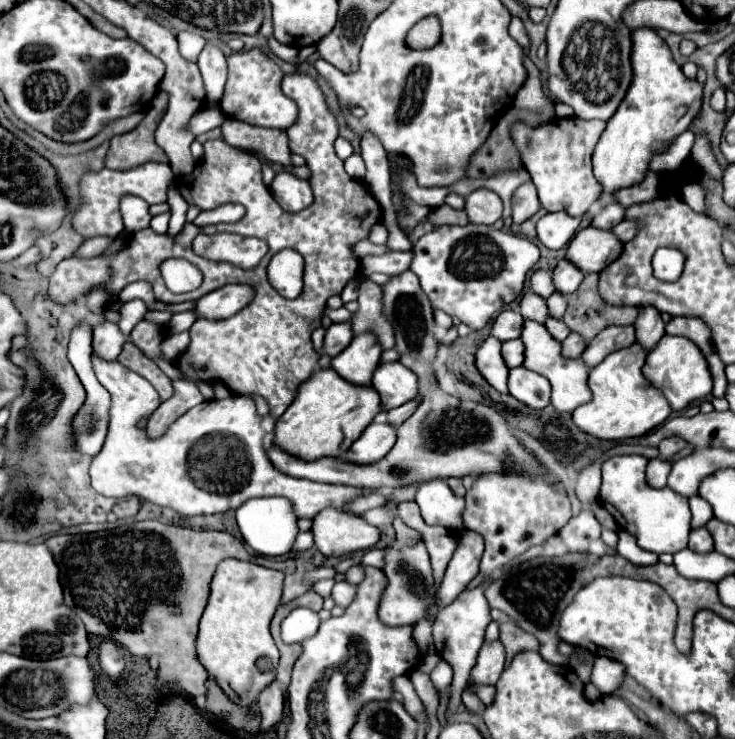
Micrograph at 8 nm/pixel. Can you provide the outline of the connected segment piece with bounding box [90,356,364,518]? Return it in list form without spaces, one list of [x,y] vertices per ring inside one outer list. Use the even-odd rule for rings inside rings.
[[[92,356],[92,362],[94,362],[94,372],[98,382],[112,396],[112,404],[108,410],[108,434],[106,434],[102,450],[94,456],[90,466],[92,488],[98,494],[104,494],[110,498],[138,496],[158,506],[168,506],[182,516],[218,514],[218,512],[224,512],[224,508],[242,506],[244,500],[248,498],[284,496],[292,502],[294,514],[298,518],[312,518],[324,508],[342,508],[346,502],[350,502],[352,498],[364,492],[364,490],[340,486],[340,484],[318,484],[312,480],[300,480],[276,470],[264,450],[264,442],[262,442],[264,430],[260,428],[260,416],[256,414],[256,406],[252,398],[230,396],[226,400],[210,400],[208,404],[202,402],[194,406],[192,410],[188,410],[186,414],[182,414],[174,424],[170,424],[168,430],[160,438],[148,438],[148,434],[144,432],[144,428],[138,426],[138,422],[148,418],[158,408],[160,398],[156,390],[150,386],[150,382],[126,370],[126,366],[118,364],[116,360],[106,362]]]

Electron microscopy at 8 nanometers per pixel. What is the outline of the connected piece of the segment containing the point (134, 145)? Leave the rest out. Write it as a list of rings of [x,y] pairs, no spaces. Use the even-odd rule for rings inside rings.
[[[158,92],[152,100],[146,118],[130,134],[122,134],[110,140],[106,152],[106,166],[112,170],[126,170],[146,162],[160,162],[160,148],[156,146],[154,132],[160,122],[160,100],[166,100],[166,94]]]

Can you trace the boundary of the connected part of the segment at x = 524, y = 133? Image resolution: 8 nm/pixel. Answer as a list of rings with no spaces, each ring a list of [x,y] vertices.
[[[576,116],[554,118],[542,126],[530,126],[522,120],[516,120],[510,126],[510,136],[520,152],[522,166],[530,172],[532,182],[538,188],[540,204],[546,212],[564,210],[570,216],[584,216],[600,198],[602,184],[592,174],[590,158],[604,128],[606,122],[602,120],[582,120]]]

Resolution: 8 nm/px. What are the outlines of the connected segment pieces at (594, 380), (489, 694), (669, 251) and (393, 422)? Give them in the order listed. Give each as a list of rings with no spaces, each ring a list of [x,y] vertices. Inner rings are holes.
[[[632,344],[628,348],[612,352],[604,362],[592,368],[588,376],[592,400],[572,412],[572,422],[582,432],[610,442],[644,436],[652,428],[660,426],[672,410],[666,398],[662,398],[662,394],[658,394],[658,390],[654,390],[654,386],[650,386],[650,382],[646,382],[646,378],[642,376],[644,360],[646,352],[638,344]]]
[[[474,686],[472,692],[474,692],[486,706],[490,706],[490,702],[492,702],[492,698],[494,698],[494,686]]]
[[[660,248],[652,258],[654,276],[664,282],[674,282],[684,268],[684,256],[682,252],[674,248]]]
[[[410,400],[410,402],[406,402],[406,404],[402,404],[402,406],[398,406],[398,408],[392,408],[392,410],[388,410],[386,412],[386,422],[390,424],[390,426],[400,426],[406,418],[410,418],[410,414],[416,410],[416,406],[418,406],[418,402],[416,400]]]

